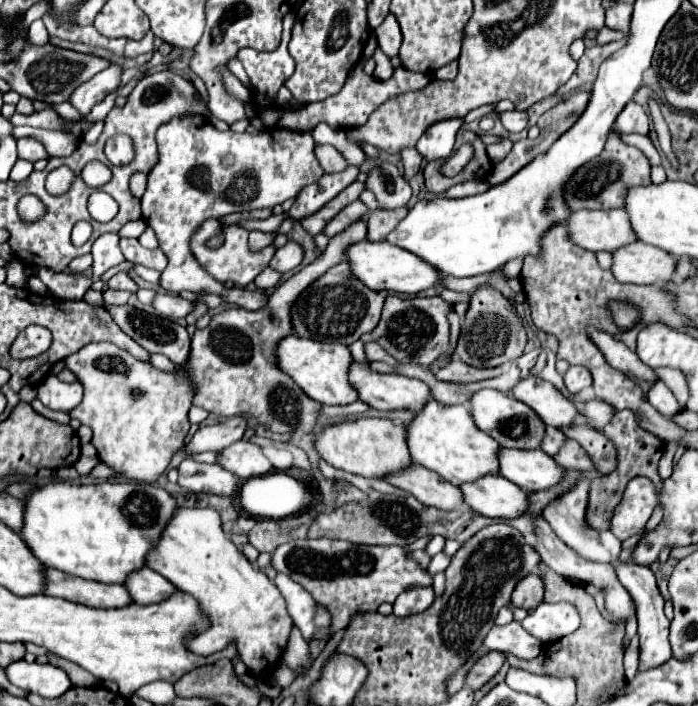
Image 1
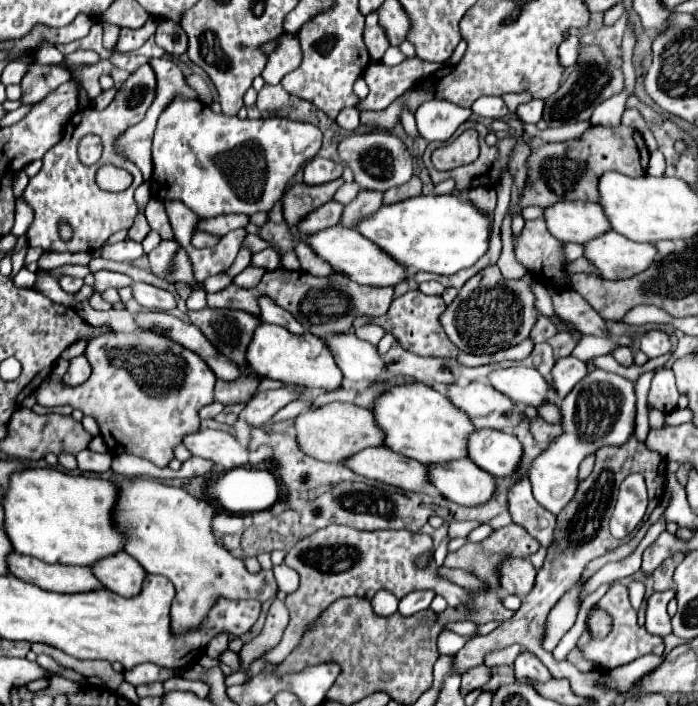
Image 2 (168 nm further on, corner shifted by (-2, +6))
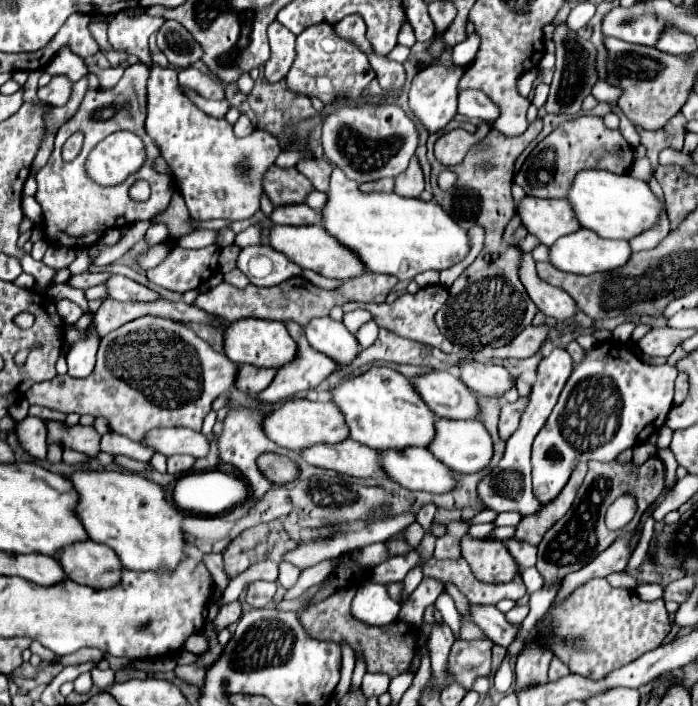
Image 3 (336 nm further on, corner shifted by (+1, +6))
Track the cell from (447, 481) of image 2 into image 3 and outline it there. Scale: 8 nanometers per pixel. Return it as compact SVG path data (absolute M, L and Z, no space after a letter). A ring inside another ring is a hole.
M428 449L382 451L382 465L390 479L406 489L426 493L450 493L458 487L458 475Z

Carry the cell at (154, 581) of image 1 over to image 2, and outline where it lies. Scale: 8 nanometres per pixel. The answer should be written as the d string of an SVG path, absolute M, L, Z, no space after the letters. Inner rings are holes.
M119 551L111 557L103 557L95 565L89 565L91 573L101 581L101 585L117 595L131 597L141 591L145 571L143 567L125 551Z

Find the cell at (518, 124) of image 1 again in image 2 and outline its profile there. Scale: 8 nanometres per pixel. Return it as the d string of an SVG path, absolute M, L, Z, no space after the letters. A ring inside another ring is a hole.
M491 95L489 97L479 97L473 103L471 111L477 117L489 117L489 119L501 119L501 117L505 117L509 113L503 99L501 97L491 97Z

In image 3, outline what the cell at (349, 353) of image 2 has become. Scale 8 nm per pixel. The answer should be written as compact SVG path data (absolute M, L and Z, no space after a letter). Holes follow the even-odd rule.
M330 317L310 321L308 327L304 327L308 343L328 355L336 365L348 367L354 363L354 359L360 355L358 339L344 327L344 323L338 323Z

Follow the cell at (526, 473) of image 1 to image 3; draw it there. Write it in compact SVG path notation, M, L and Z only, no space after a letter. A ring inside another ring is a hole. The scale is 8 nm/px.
M438 419L436 421L436 441L432 441L428 449L436 457L440 457L440 461L444 461L450 469L454 469L454 473L478 473L486 469L494 457L492 437L480 421Z

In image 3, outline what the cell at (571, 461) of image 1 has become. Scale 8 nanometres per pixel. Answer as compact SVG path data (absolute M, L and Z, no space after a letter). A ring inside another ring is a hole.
M520 397L516 403L506 403L506 405L502 405L502 415L500 415L498 431L500 431L500 437L502 437L504 441L508 441L508 439L512 437L512 433L518 429L520 417L522 417L526 405L528 405L528 399L526 399L526 397Z

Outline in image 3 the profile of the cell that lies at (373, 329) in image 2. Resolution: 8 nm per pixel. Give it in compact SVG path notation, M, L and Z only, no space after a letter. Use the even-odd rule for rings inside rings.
M352 311L352 313L346 313L342 319L342 323L348 327L350 333L356 333L368 321L372 321L372 315L368 311Z

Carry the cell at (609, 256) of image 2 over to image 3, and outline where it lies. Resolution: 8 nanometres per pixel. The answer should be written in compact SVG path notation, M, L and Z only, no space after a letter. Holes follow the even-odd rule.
M580 229L576 233L570 233L566 237L560 237L550 247L550 263L562 271L578 273L578 275L592 275L602 271L614 271L626 265L632 257L632 249L628 241L614 241L614 239L602 239L600 235L592 233L590 229Z

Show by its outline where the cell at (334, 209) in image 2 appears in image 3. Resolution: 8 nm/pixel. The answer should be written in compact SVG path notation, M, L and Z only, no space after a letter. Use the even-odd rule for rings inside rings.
M306 203L276 207L270 219L276 225L322 225L322 211L310 209Z

